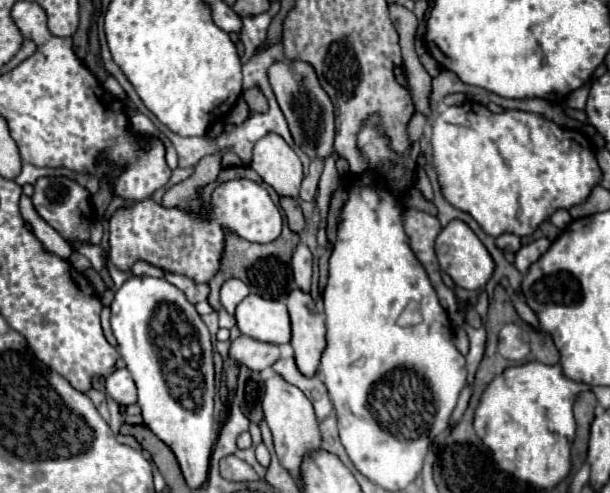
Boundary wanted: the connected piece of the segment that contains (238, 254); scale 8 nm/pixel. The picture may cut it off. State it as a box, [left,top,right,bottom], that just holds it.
[208,225,298,311]

